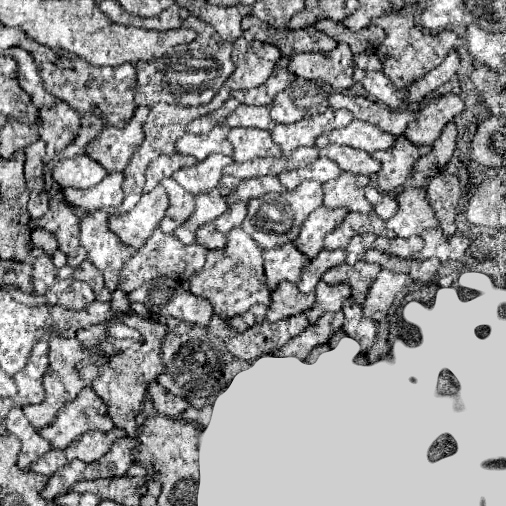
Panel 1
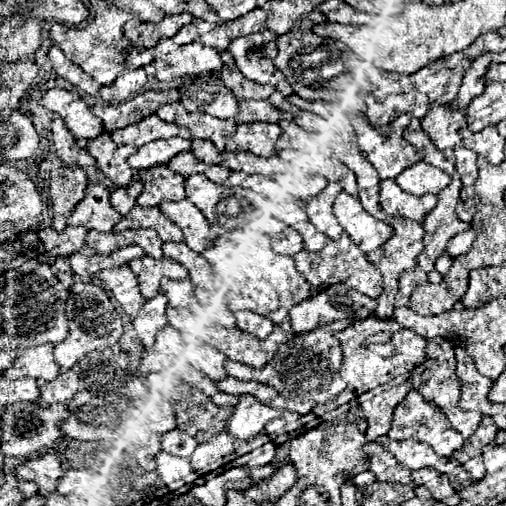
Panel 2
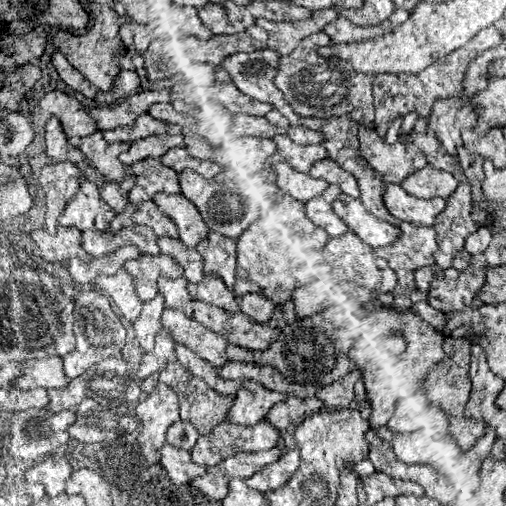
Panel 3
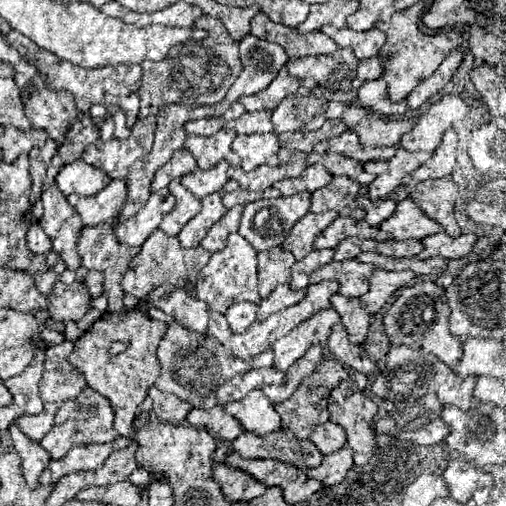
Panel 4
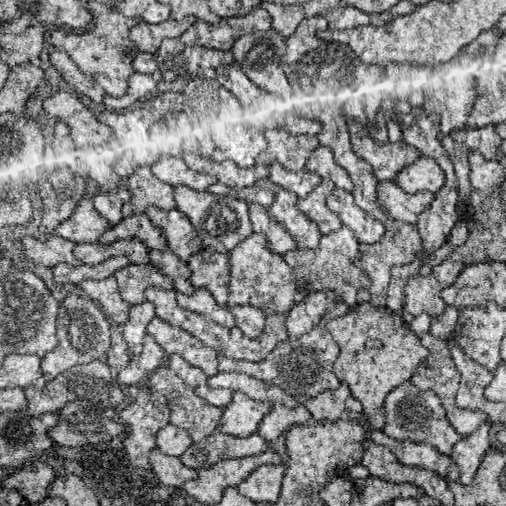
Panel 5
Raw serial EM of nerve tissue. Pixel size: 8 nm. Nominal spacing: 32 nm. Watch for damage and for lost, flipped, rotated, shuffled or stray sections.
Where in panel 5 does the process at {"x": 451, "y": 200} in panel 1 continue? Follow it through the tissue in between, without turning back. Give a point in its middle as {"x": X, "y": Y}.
{"x": 60, "y": 191}

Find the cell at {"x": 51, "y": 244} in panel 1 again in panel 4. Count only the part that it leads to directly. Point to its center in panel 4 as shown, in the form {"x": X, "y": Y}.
{"x": 39, "y": 242}

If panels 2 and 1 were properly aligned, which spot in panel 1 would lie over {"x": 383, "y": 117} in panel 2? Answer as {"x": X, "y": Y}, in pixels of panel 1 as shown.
{"x": 118, "y": 111}

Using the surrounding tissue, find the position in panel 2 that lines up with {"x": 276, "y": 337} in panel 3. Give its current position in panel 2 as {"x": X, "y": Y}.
{"x": 273, "y": 355}

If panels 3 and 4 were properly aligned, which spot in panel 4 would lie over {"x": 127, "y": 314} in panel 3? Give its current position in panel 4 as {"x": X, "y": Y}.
{"x": 378, "y": 305}

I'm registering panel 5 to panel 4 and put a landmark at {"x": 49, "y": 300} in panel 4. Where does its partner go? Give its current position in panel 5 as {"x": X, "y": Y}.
{"x": 443, "y": 293}

